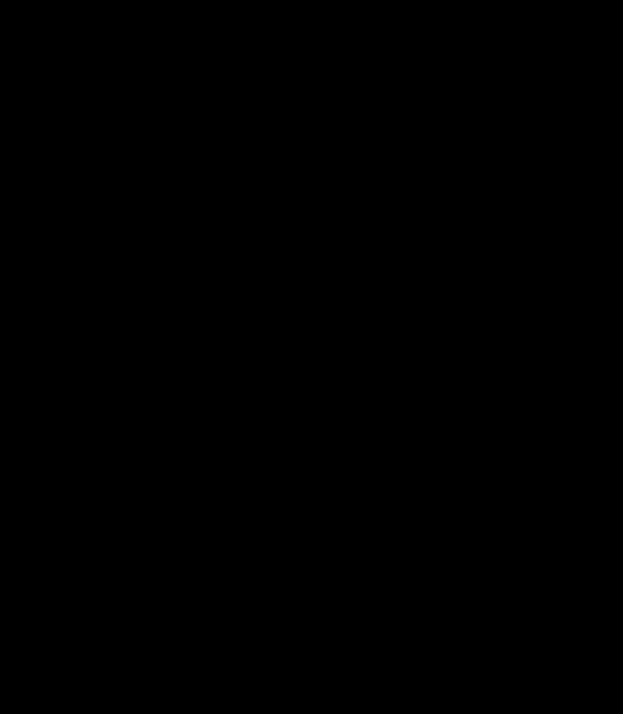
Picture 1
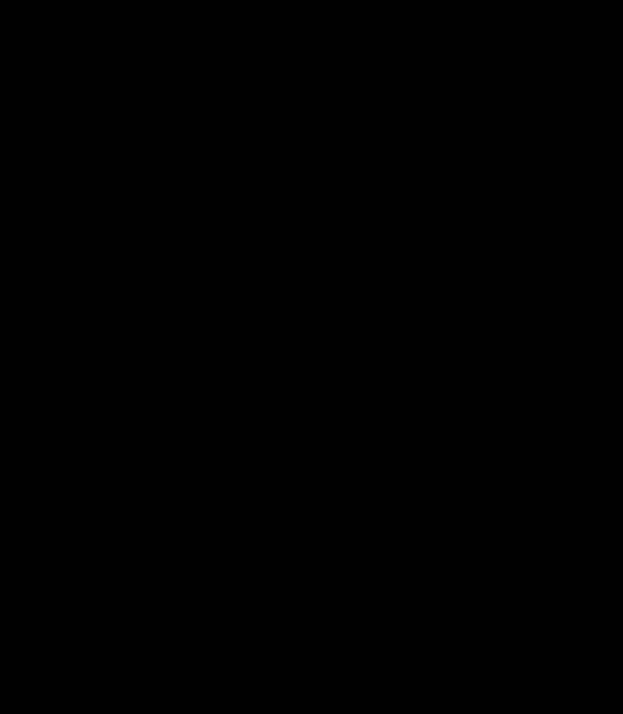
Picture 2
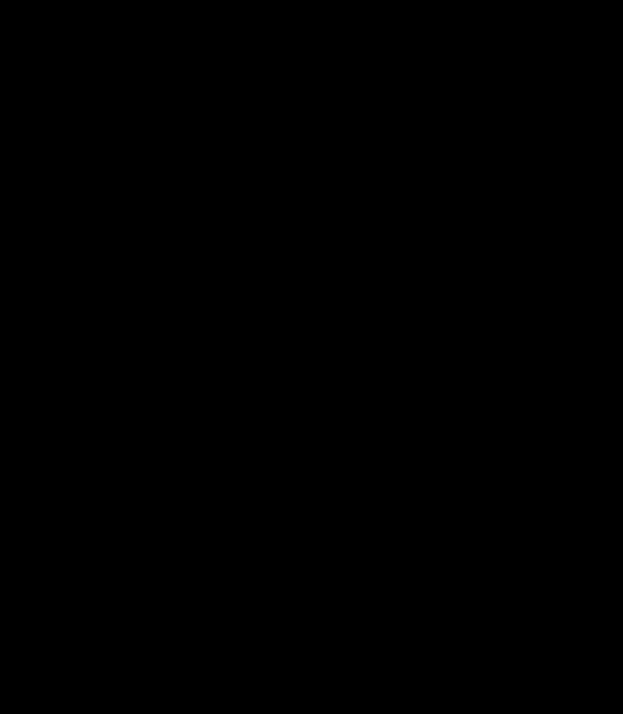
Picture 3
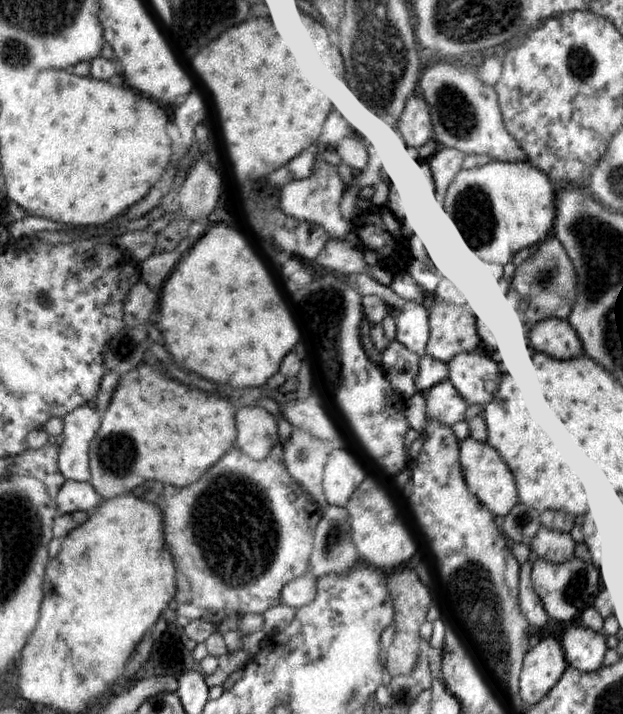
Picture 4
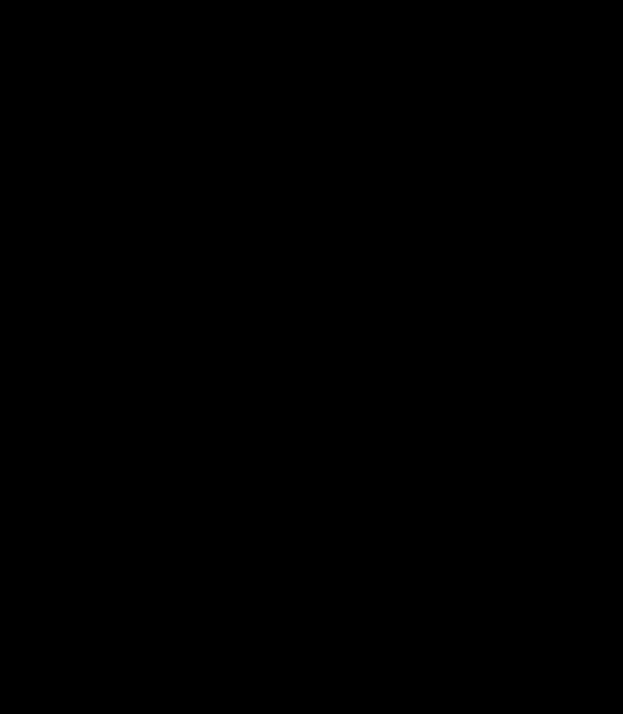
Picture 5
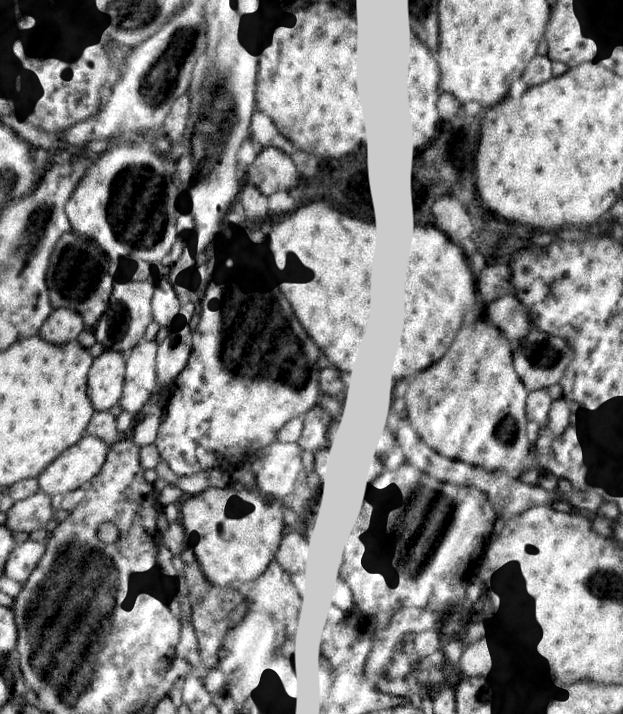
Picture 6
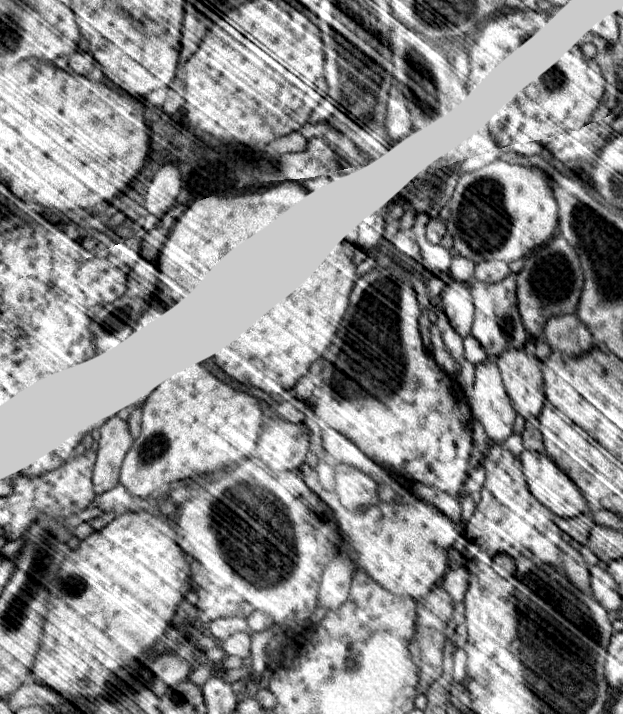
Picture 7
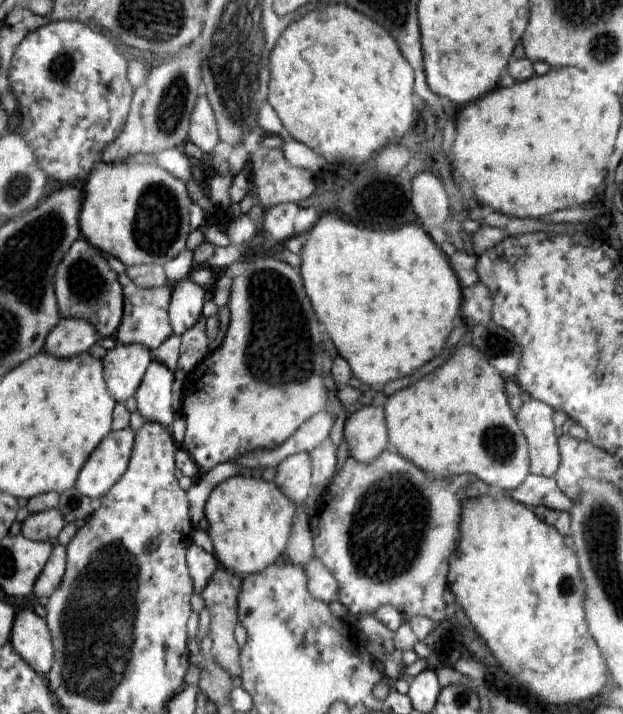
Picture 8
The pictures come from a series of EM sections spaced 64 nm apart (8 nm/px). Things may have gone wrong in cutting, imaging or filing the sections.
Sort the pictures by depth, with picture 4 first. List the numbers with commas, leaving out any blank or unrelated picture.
4, 8, 7, 6

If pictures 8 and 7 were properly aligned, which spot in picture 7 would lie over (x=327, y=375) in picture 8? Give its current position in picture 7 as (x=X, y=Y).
(x=323, y=388)

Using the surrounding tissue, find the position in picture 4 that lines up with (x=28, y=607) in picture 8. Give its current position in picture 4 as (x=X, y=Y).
(x=550, y=632)

